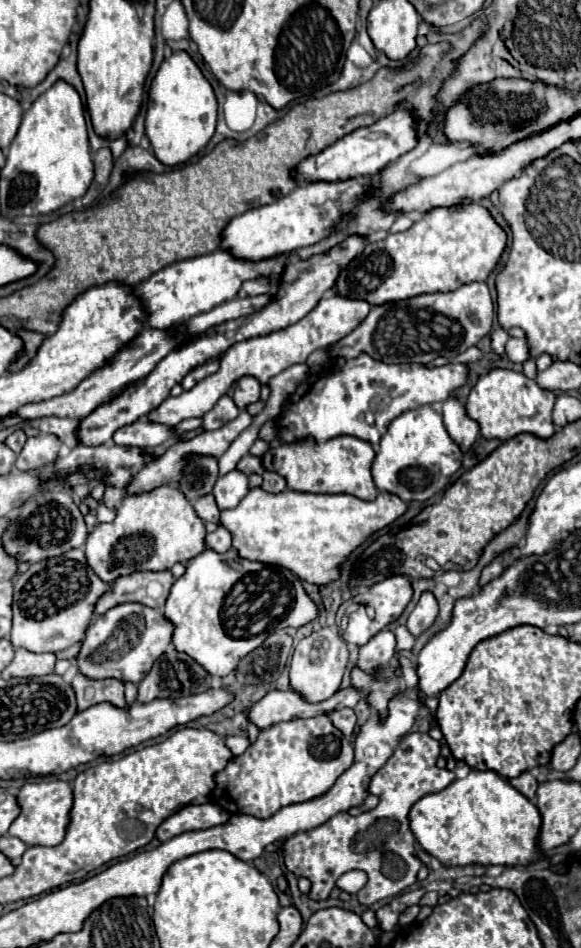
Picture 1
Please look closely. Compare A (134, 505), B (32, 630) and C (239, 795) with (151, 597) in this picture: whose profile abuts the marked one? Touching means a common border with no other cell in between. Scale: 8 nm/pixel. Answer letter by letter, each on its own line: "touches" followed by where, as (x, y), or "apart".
A: touches (139, 571)
B: touches (98, 600)
C: apart

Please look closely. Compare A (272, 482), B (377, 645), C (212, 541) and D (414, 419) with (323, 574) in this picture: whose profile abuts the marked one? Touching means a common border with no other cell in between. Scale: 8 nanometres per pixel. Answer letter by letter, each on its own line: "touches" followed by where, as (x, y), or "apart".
A: touches (272, 492)
B: apart
C: touches (228, 532)
D: touches (396, 496)

